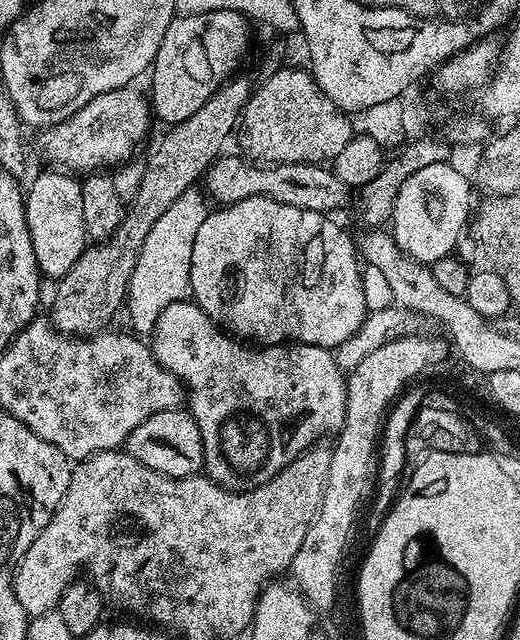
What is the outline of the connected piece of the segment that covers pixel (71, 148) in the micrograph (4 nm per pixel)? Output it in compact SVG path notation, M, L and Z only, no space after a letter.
M135 87L114 89L85 103L85 107L69 119L42 130L38 134L39 149L45 160L55 164L52 166L87 175L92 171L106 170L106 165L118 167L136 156L138 149L135 148L146 139L151 121L153 110L144 94L142 97Z

